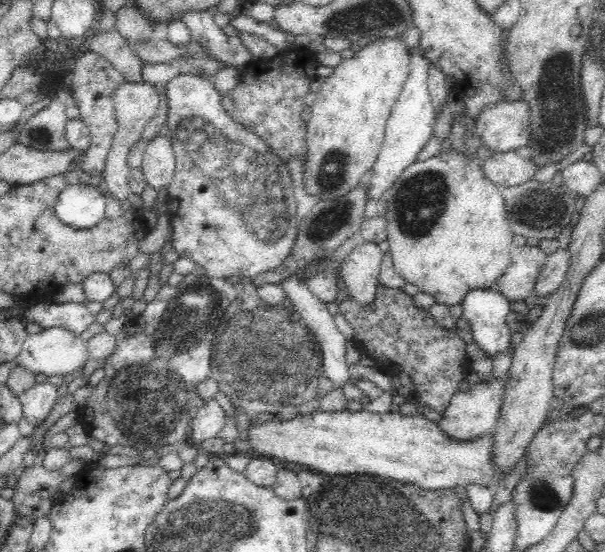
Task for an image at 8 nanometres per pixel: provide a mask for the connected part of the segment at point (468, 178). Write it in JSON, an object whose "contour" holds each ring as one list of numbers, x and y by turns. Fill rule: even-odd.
{"contour":[[455,149,440,151,425,161,415,160,403,170,401,177,386,191,386,232,388,251,401,277,417,285,419,290,433,296,436,303,451,306,460,304,463,296,472,289,494,288,496,279,503,275,511,263,512,239,515,234,509,227,508,212,499,192,499,183,493,183,483,174,482,160,473,154,467,158]]}

